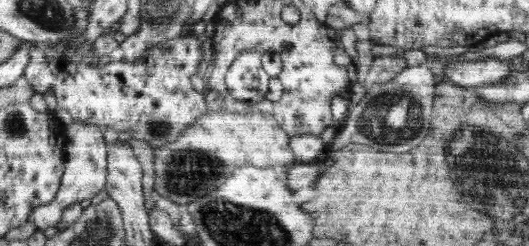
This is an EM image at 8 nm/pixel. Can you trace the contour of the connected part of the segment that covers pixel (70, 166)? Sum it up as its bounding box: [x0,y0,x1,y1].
[27,122,107,229]

